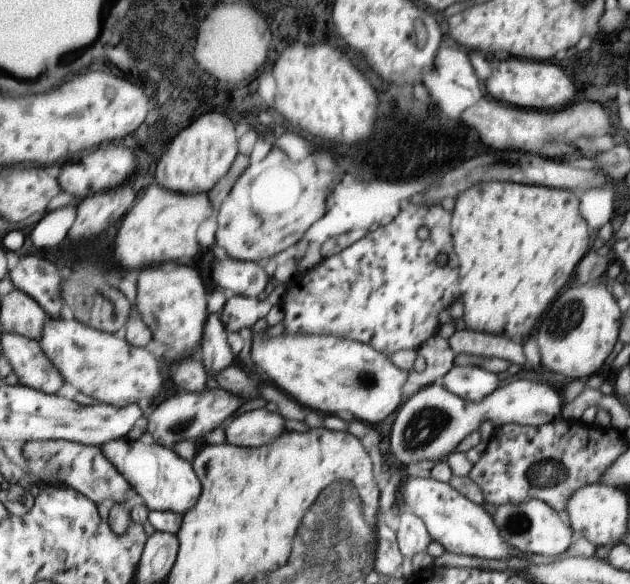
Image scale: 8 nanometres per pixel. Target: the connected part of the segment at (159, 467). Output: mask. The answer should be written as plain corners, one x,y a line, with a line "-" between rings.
121,438
106,442
102,446
102,452
132,484
150,511
170,511
182,515
200,498
203,486
197,473
193,471
191,462
182,460
171,447
158,444
155,440
148,442

